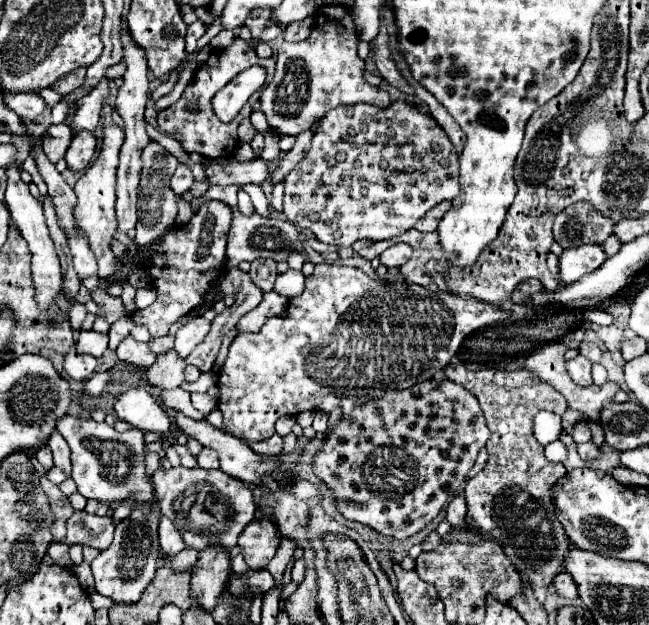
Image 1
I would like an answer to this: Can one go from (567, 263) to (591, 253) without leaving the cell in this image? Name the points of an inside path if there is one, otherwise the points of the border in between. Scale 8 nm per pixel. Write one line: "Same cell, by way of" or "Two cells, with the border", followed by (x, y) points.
Same cell, by way of (579, 259)

